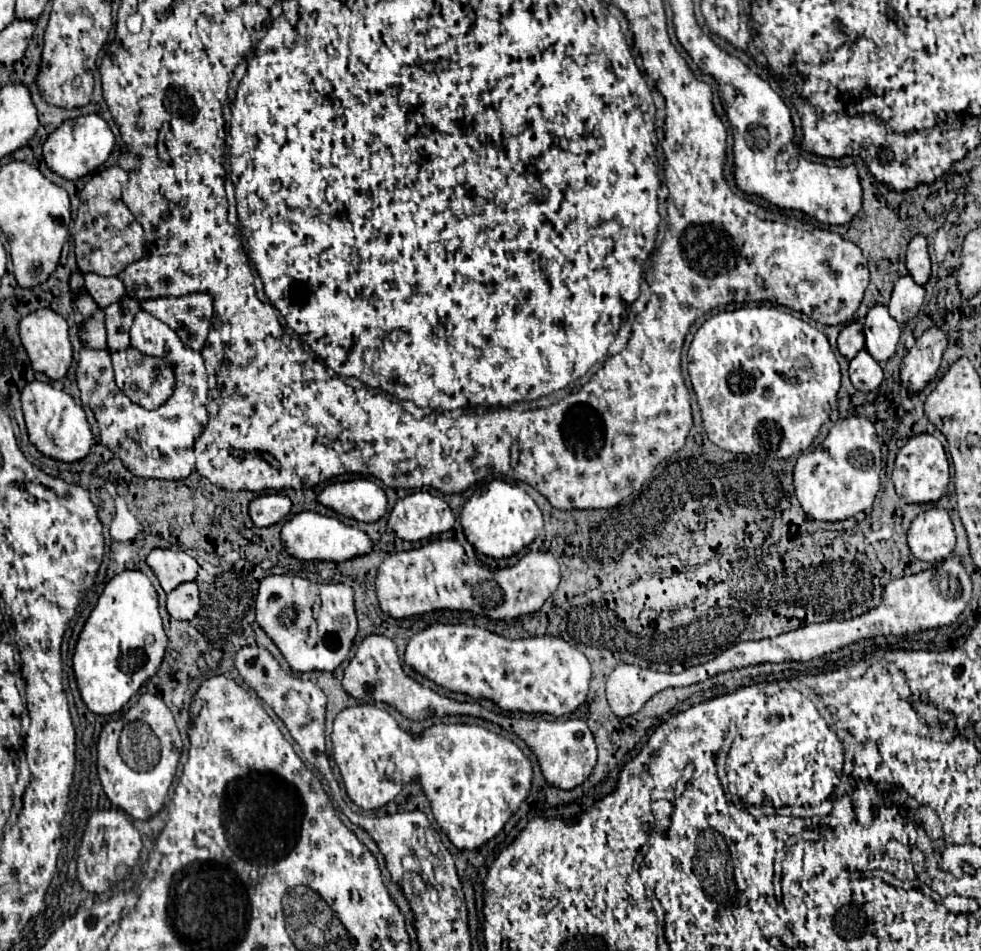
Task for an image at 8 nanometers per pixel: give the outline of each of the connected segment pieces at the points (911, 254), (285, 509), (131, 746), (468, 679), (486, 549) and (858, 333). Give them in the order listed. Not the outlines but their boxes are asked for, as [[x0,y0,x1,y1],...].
[[907,236,931,286],[249,494,291,526],[97,694,183,820],[405,624,591,716],[461,480,543,560],[837,322,865,360]]

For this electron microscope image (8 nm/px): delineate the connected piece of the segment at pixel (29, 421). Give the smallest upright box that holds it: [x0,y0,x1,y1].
[21,382,93,462]

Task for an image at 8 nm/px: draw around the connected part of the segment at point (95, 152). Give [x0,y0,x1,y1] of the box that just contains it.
[43,114,115,180]

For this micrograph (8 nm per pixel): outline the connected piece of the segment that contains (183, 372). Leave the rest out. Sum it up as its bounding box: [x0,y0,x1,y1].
[77,310,209,480]

